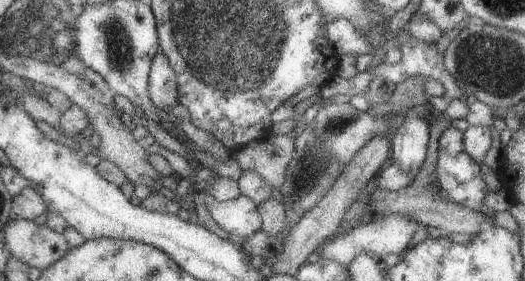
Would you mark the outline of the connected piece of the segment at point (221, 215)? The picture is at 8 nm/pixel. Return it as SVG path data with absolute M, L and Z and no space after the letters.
M203 190L197 193L197 198L203 201L201 205L209 212L209 216L231 237L247 239L260 231L261 214L258 206L247 196L241 195L234 200L219 202L209 192Z

